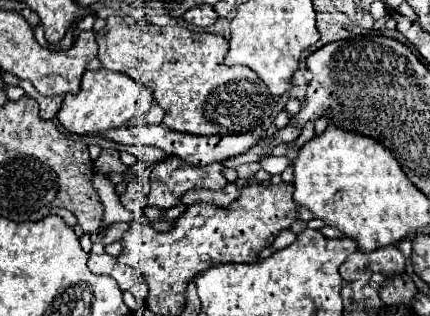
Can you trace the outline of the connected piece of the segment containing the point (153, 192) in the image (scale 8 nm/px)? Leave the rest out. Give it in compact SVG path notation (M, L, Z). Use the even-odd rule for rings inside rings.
M168 156L156 162L150 174L150 194L148 206L156 206L158 210L166 212L180 204L180 198L188 190L206 188L206 190L220 190L228 182L222 174L222 164L208 164L204 168L188 166L176 156Z

